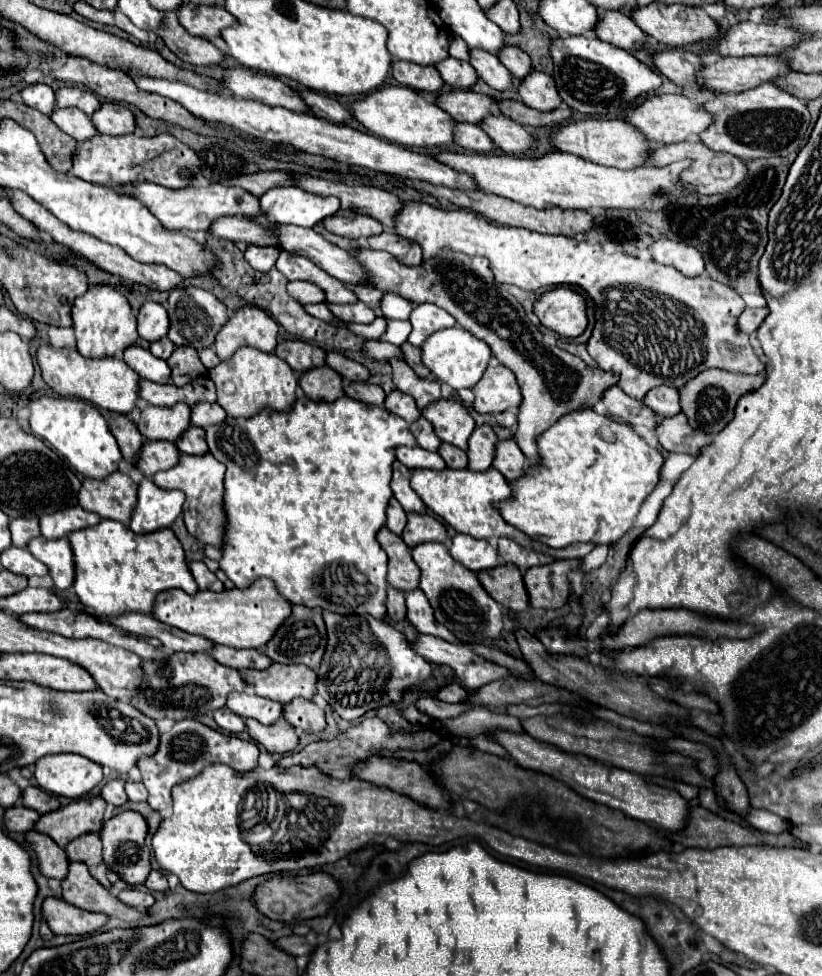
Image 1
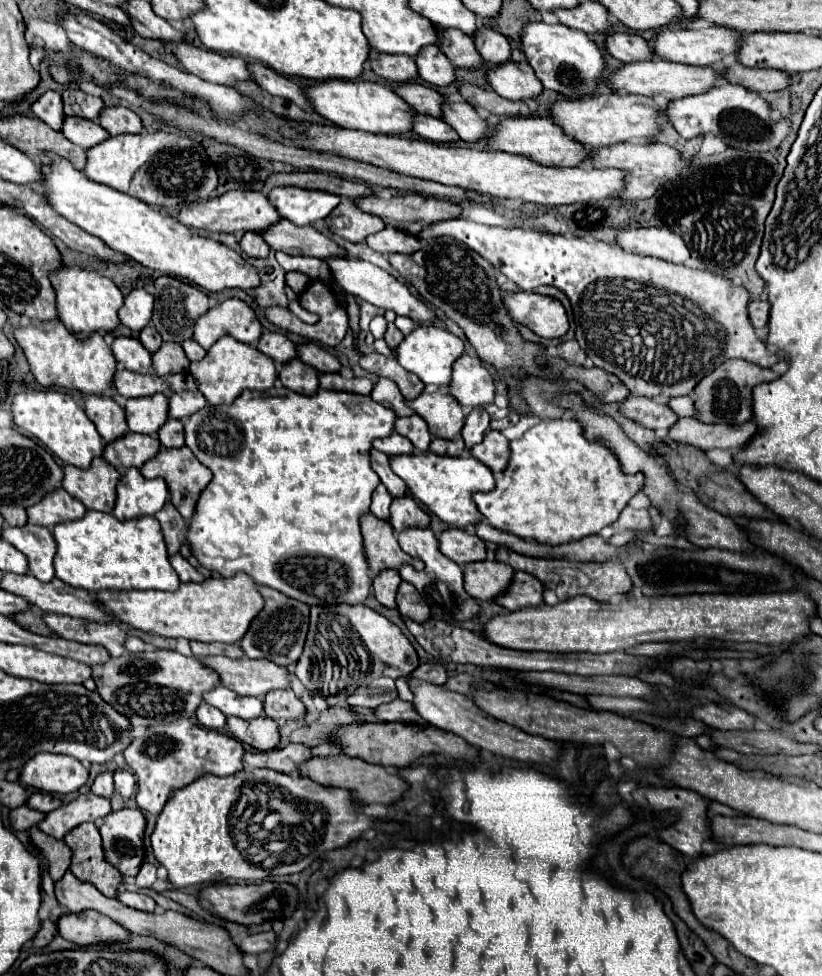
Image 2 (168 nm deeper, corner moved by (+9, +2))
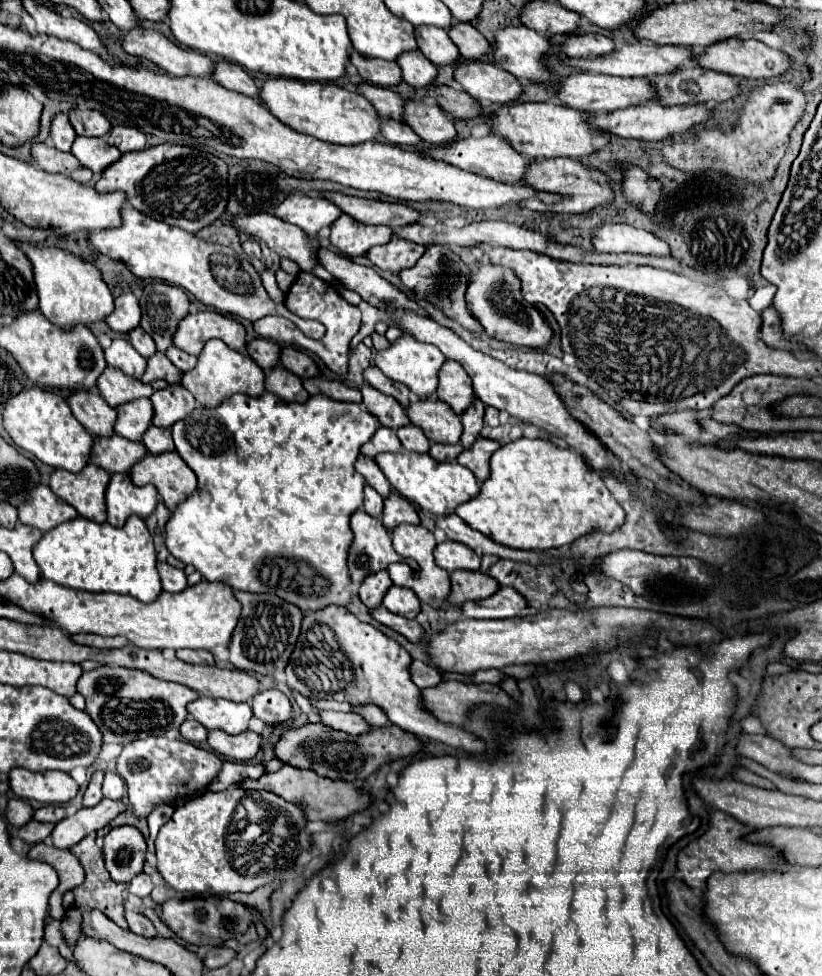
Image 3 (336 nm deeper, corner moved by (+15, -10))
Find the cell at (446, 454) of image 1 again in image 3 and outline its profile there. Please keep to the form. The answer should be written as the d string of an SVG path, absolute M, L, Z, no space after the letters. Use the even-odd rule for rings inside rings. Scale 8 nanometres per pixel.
M431 444L431 448L429 448L429 456L435 458L437 462L455 462L457 456L461 454L461 450L463 450L461 444L453 444L453 446Z

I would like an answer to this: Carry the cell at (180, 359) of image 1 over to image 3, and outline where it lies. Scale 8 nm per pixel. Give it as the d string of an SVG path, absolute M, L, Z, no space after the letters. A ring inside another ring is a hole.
M157 352L157 354L153 354L153 356L147 360L147 370L145 370L145 374L141 376L141 382L149 384L149 382L161 378L161 380L165 380L167 384L179 384L179 382L181 382L181 376L183 376L183 372L181 372L179 368L175 368L175 366L171 364L171 360L169 360L163 352Z

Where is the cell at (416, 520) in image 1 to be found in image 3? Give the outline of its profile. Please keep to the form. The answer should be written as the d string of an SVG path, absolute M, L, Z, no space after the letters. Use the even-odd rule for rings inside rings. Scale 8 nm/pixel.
M391 492L385 498L385 508L381 516L387 530L393 530L399 524L419 524L419 514L413 504L409 504L401 494Z

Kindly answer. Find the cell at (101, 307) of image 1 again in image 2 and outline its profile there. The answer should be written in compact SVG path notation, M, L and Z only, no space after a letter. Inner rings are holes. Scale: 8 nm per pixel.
M65 266L55 276L51 276L51 282L57 292L59 320L79 340L87 340L93 332L101 332L101 334L113 332L121 324L119 322L119 308L123 306L123 294L109 278L99 276L97 272L87 272L81 268L67 268Z

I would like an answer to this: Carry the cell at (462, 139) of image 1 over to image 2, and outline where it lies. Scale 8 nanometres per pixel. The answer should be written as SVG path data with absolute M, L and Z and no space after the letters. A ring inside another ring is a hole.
M423 114L415 116L413 132L431 142L457 142L459 140L459 134L455 130L451 130L451 126L447 122L443 122L441 118L423 116Z

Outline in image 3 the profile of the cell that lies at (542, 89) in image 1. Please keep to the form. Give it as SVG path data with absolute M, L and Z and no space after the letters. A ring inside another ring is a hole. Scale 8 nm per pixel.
M467 60L467 64L459 62L455 66L455 80L473 98L487 98L499 104L509 104L521 94L521 84L513 74L497 68L495 64L477 60Z

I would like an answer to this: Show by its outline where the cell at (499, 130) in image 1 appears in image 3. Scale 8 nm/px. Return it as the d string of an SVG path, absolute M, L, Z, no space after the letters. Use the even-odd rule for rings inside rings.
M407 100L403 108L403 124L413 128L421 140L435 146L449 144L457 136L453 120L439 106L427 106L419 100ZM417 104L423 106L423 116L417 116Z

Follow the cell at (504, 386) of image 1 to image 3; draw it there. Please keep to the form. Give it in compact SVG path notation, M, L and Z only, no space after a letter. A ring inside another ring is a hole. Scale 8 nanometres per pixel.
M447 360L439 370L439 388L437 394L443 402L447 402L453 412L463 414L467 406L473 402L473 386L461 364L455 360Z

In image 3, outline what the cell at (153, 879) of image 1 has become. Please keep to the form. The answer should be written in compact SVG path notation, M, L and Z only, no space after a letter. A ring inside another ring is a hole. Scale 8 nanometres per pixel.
M139 874L131 880L129 884L129 892L135 894L135 896L149 896L153 890L153 882L151 882L151 876L149 874Z

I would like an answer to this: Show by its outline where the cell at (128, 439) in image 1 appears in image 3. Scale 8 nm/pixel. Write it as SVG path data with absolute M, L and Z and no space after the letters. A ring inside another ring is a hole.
M73 392L69 396L69 408L73 416L93 434L93 436L111 436L117 410L105 404L97 392Z

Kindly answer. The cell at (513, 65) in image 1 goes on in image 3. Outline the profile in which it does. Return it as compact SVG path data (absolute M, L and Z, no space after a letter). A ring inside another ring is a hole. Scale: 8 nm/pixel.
M455 22L449 28L449 38L453 40L453 44L459 48L459 54L465 60L477 60L479 56L483 56L485 52L489 52L489 42L485 40L485 36L481 32L477 32L471 24L461 24Z

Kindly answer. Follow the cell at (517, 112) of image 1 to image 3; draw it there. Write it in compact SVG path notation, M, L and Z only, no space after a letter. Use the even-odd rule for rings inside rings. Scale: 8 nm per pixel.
M431 86L427 96L437 100L437 106L445 110L453 118L475 118L479 116L479 104L461 90L455 90L451 86Z

